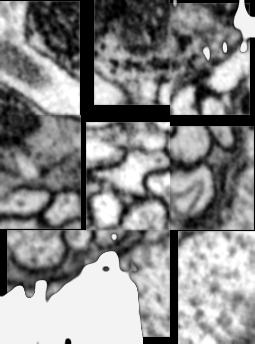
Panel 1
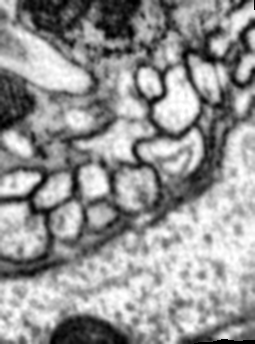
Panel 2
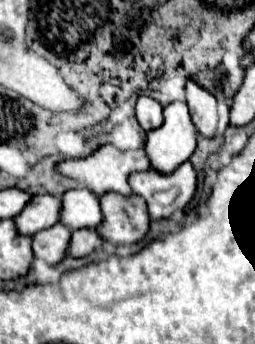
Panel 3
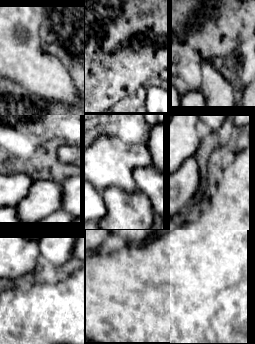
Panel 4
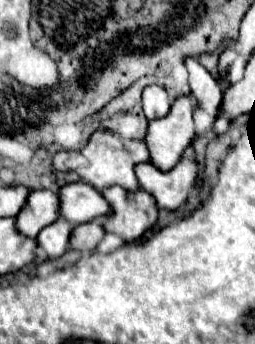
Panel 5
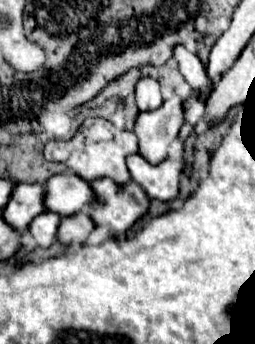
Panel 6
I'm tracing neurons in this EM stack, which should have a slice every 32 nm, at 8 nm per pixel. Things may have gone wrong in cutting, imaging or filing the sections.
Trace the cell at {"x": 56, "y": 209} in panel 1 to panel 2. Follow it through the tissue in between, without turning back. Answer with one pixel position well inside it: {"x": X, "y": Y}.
{"x": 60, "y": 186}

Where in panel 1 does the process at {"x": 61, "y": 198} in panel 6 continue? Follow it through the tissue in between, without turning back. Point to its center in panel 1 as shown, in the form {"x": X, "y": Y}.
{"x": 106, "y": 210}

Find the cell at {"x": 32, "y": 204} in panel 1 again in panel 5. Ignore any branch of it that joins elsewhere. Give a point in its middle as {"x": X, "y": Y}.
{"x": 7, "y": 202}

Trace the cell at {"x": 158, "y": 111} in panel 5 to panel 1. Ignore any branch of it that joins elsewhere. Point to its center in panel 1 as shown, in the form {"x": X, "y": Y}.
{"x": 169, "y": 98}

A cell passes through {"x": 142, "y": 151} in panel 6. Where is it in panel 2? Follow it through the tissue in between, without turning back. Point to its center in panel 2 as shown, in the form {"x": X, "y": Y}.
{"x": 178, "y": 111}

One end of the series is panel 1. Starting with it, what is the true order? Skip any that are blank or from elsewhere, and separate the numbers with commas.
1, 2, 3, 4, 5, 6

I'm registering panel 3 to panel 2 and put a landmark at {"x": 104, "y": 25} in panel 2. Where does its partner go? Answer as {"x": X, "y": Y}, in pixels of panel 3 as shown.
{"x": 109, "y": 53}

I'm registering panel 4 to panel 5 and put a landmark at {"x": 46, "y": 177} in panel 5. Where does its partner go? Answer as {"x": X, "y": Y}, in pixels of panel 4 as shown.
{"x": 46, "y": 168}

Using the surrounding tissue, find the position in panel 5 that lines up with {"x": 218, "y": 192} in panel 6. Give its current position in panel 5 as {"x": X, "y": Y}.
{"x": 226, "y": 200}

